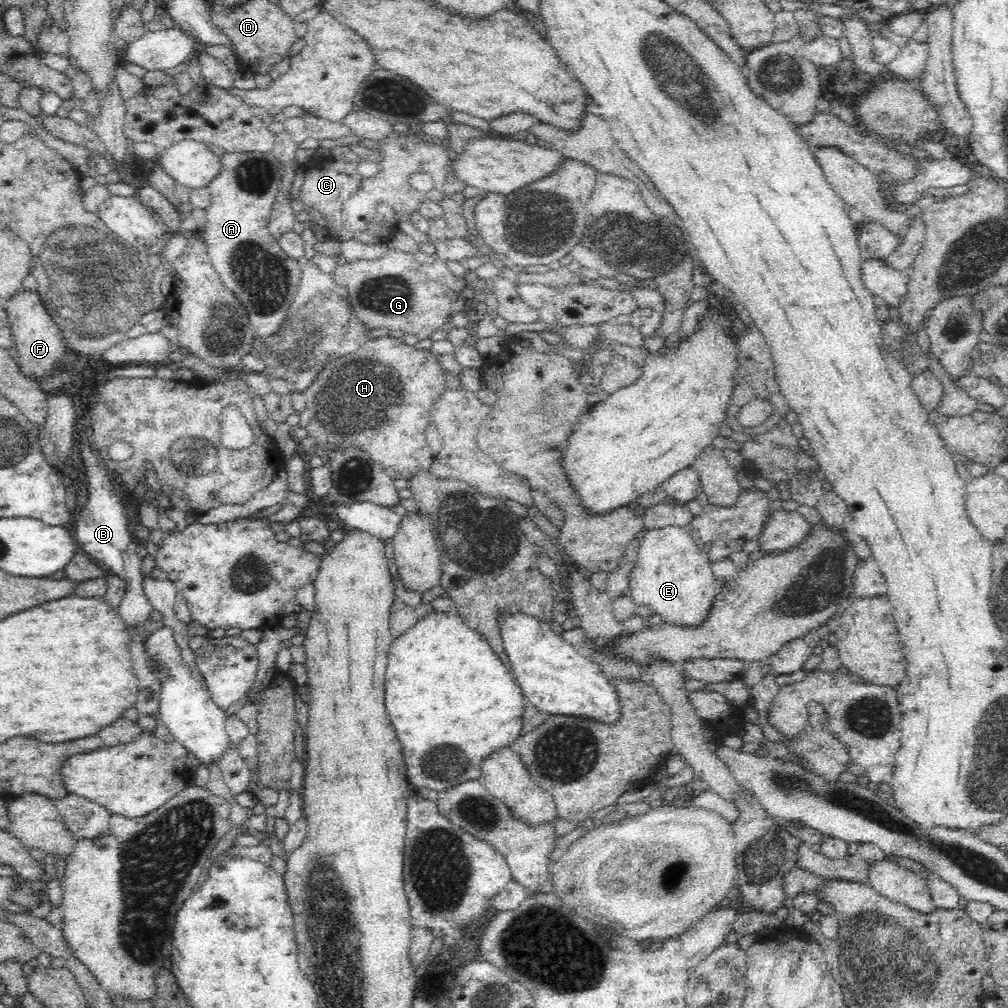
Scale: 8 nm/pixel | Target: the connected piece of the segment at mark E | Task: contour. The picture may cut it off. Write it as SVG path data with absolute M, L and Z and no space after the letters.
M686 527L649 529L640 539L635 565L629 574L630 597L637 605L648 604L663 621L681 627L698 626L708 616L720 589L711 563Z

